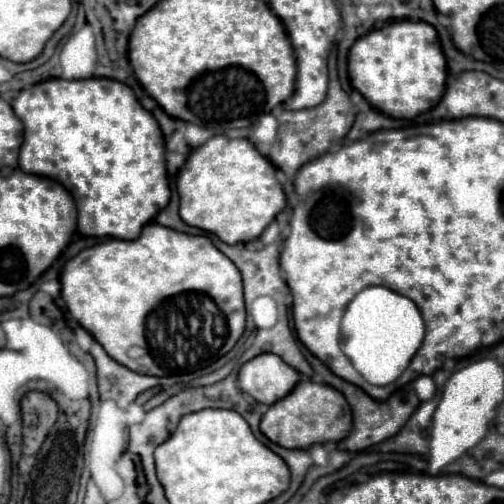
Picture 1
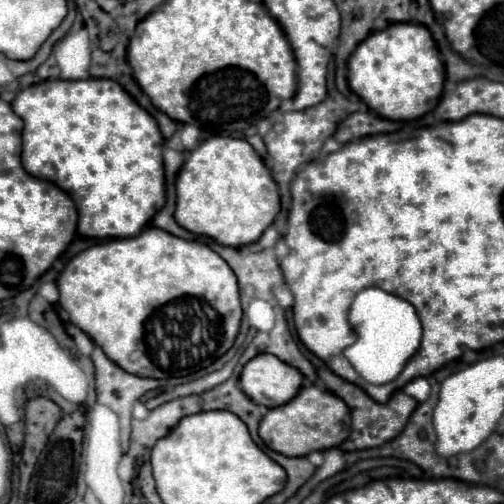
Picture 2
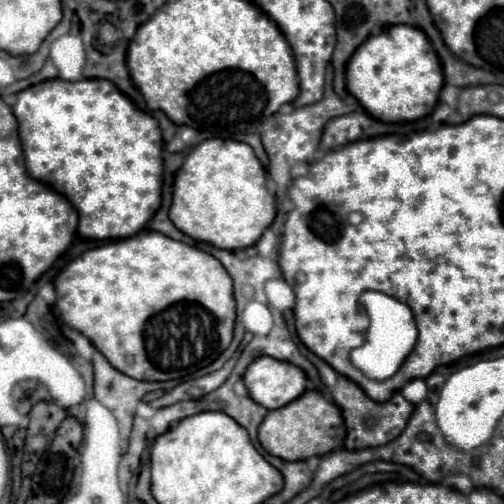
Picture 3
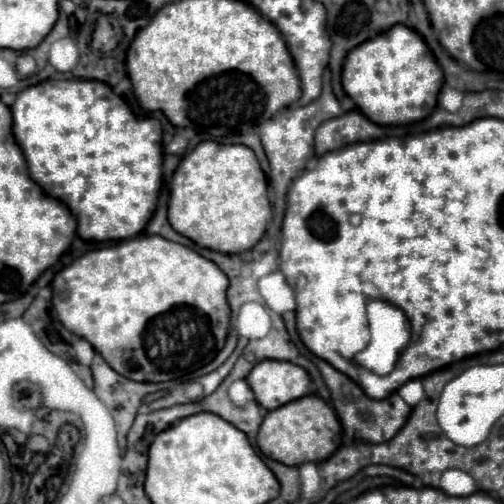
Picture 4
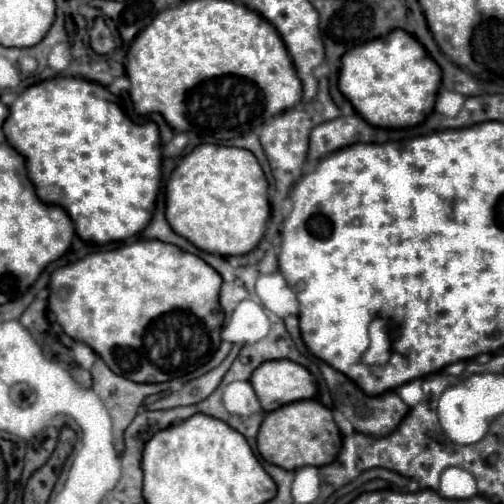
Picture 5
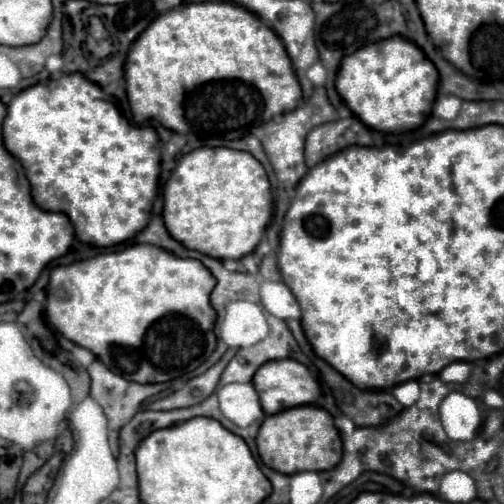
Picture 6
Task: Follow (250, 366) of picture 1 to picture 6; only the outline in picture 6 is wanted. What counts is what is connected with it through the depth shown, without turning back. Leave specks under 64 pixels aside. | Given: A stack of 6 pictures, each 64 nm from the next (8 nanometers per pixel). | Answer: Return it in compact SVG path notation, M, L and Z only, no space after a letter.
M272 360L260 366L260 370L254 376L254 388L260 394L260 404L268 416L284 412L288 408L298 408L298 406L312 406L320 398L320 386L316 378L310 374L310 370L296 362L296 360Z

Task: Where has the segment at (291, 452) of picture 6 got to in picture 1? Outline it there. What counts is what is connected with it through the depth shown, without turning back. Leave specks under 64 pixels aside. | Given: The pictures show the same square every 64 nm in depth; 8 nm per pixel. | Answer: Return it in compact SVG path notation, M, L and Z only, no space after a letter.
M300 380L296 388L276 404L268 408L268 412L262 416L260 430L262 434L288 450L306 450L312 444L326 444L326 442L340 442L344 436L348 436L352 428L352 412L346 402L346 398L326 386L326 384L316 384L310 380Z

